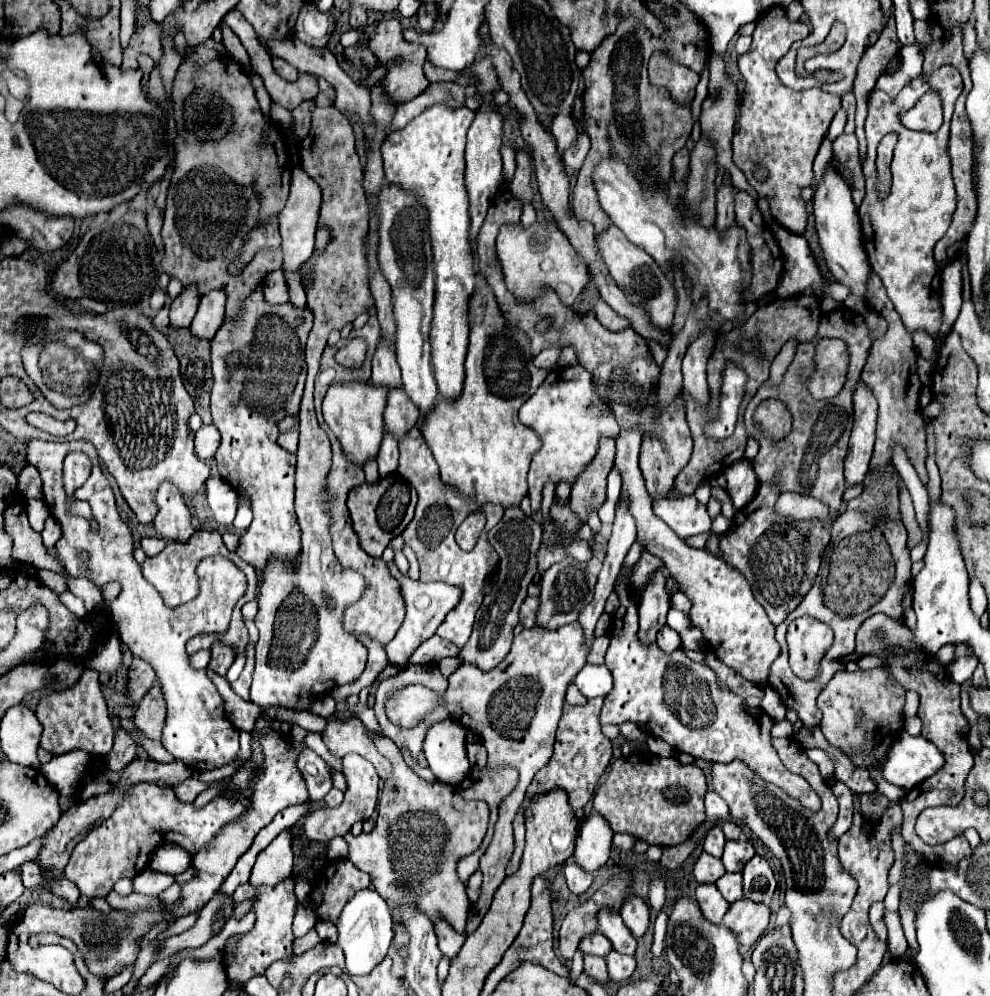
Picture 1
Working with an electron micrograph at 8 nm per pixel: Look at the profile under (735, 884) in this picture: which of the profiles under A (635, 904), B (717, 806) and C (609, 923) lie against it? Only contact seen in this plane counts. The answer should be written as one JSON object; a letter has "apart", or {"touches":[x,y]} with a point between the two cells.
{"A":"apart","B":"apart","C":"apart"}

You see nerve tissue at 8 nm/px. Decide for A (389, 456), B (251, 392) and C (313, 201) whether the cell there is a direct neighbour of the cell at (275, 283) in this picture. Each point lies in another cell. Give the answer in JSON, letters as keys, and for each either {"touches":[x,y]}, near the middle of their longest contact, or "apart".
{"A":"apart","B":{"touches":[266,300]},"C":{"touches":[285,284]}}

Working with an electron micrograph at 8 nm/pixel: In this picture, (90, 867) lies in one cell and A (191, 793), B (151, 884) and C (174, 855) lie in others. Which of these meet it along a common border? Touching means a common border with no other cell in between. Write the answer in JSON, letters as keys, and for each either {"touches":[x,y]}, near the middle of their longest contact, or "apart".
{"A":{"touches":[174,791]},"B":{"touches":[139,872]},"C":{"touches":[169,843]}}

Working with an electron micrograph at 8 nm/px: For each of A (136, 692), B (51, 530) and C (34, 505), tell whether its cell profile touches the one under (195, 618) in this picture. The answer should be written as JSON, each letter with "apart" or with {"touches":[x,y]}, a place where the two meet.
{"A":{"touches":[149,664]},"B":{"touches":[60,529]},"C":{"touches":[47,506]}}

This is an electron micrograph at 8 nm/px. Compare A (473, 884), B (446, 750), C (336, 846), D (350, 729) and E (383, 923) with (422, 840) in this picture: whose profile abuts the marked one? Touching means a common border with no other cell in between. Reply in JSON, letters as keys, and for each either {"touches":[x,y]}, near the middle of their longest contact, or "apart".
{"A":{"touches":[466,894]},"B":{"touches":[446,782]},"C":{"touches":[347,845]},"D":{"touches":[380,753]},"E":{"touches":[388,907]}}

